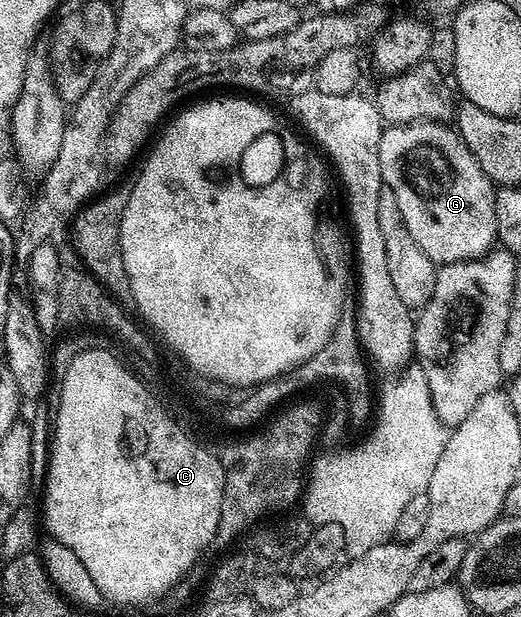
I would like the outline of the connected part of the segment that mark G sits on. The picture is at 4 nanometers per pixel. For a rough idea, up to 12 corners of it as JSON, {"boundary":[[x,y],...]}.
{"boundary":[[389,125],[381,182],[438,265],[494,250],[495,185],[452,126]]}

